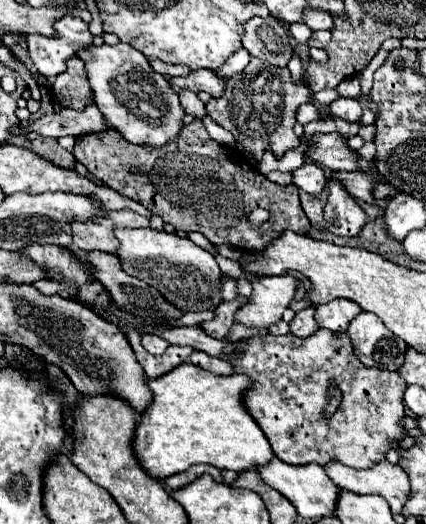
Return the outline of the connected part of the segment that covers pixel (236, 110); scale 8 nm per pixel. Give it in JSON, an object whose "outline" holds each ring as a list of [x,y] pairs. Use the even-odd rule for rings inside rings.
{"outline":[[[250,59],[250,65],[228,79],[224,95],[212,97],[206,103],[206,111],[220,127],[228,129],[236,141],[244,145],[244,153],[252,153],[258,161],[264,155],[264,149],[270,147],[276,157],[282,157],[288,149],[296,149],[300,145],[300,137],[294,133],[296,111],[300,105],[310,101],[310,91],[304,83],[296,85],[288,67],[274,69],[274,65],[266,65],[266,61]]]}

